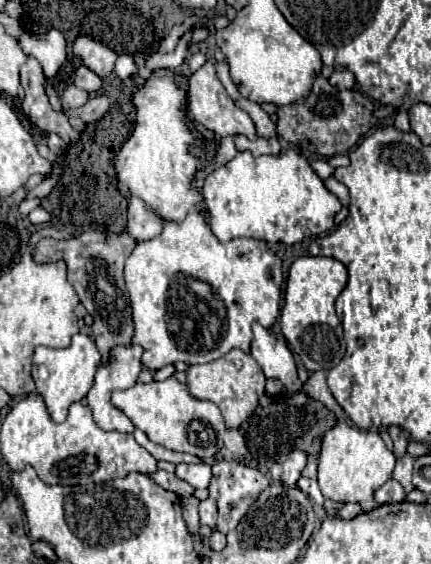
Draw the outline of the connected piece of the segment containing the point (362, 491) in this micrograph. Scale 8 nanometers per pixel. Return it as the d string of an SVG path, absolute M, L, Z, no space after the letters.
M325 371L312 373L303 388L310 397L319 400L337 416L337 426L325 432L319 454L319 486L323 496L333 502L357 502L365 512L375 510L379 506L373 498L375 490L391 478L391 472L397 462L395 454L387 450L377 430L359 430L343 422L343 410L327 387Z

